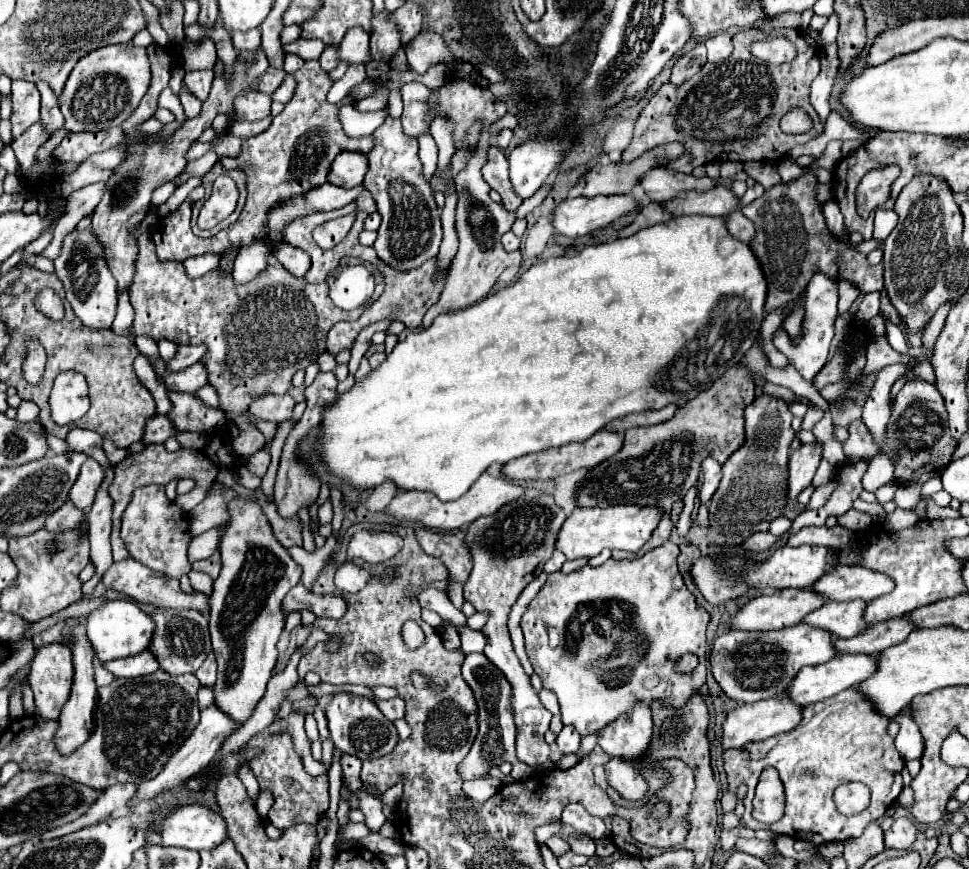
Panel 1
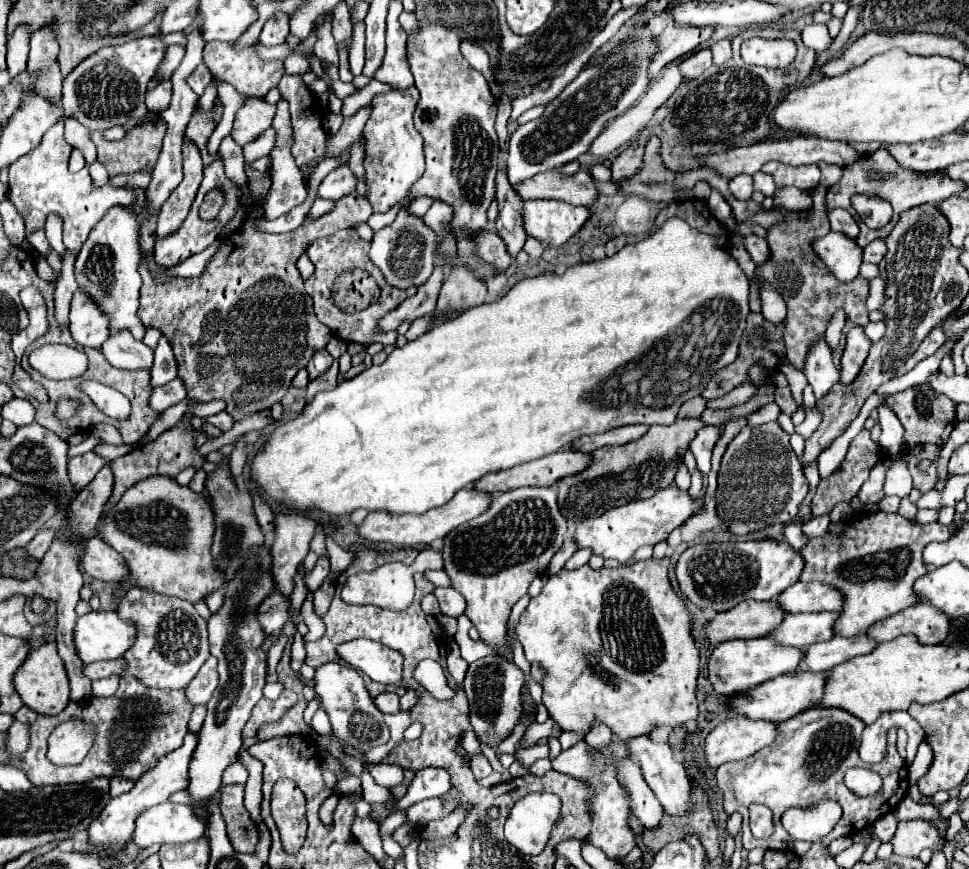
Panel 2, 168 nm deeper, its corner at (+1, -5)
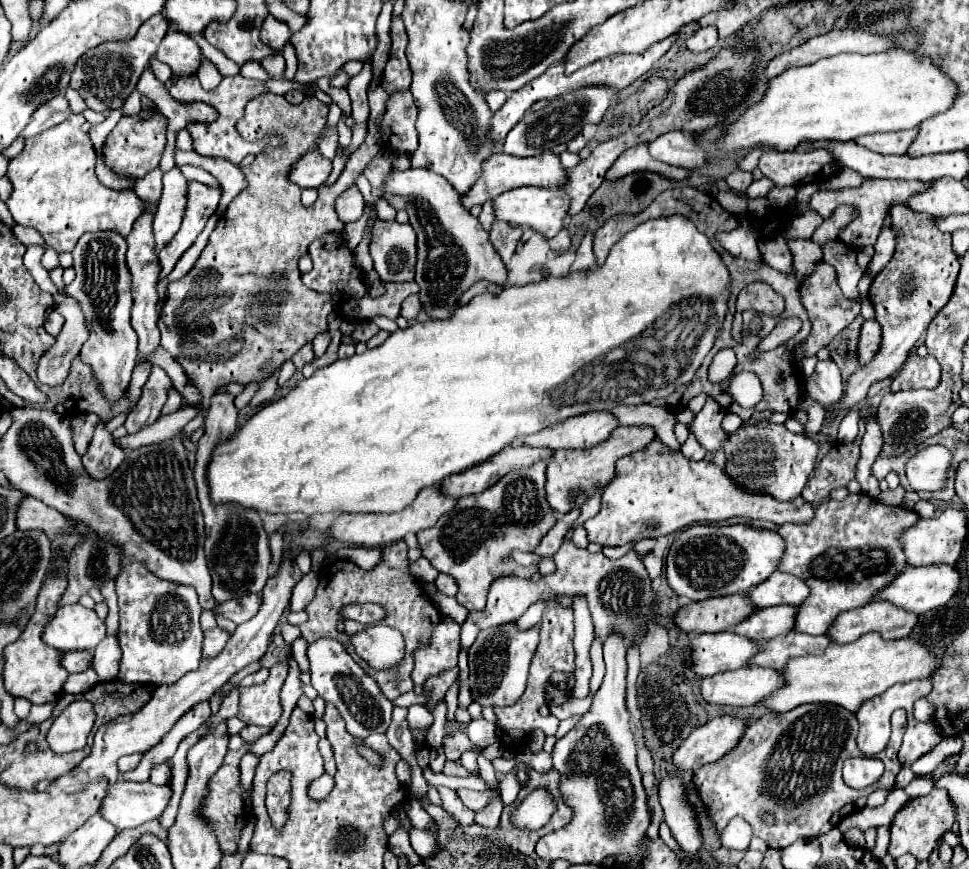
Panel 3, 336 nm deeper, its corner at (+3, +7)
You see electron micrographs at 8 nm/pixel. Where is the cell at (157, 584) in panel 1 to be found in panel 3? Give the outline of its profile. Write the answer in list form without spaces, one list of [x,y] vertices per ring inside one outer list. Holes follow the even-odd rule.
[[[25,496],[19,502],[15,524],[19,530],[39,528],[39,530],[47,532],[49,538],[55,538],[63,530],[73,530],[73,526],[69,524],[69,520],[61,512],[57,512],[55,508],[43,504],[41,500],[37,500],[33,496]]]

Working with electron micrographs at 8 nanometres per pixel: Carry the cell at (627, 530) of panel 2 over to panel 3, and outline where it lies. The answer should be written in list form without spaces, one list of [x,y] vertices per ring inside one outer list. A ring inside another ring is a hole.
[[[659,438],[649,442],[647,448],[617,460],[615,470],[615,482],[609,482],[603,490],[599,514],[585,522],[589,542],[601,546],[659,538],[697,522],[721,522],[733,516],[769,520],[779,526],[787,522],[805,524],[815,516],[815,508],[801,496],[791,502],[779,502],[765,492],[749,492],[715,462],[689,460],[681,450],[669,450]]]

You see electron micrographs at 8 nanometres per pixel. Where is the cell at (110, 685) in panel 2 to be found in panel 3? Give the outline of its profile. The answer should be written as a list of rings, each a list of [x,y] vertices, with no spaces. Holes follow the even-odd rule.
[[[111,632],[107,634],[95,648],[95,660],[93,668],[101,676],[101,680],[113,680],[119,670],[119,656],[121,648],[117,642],[117,636]]]

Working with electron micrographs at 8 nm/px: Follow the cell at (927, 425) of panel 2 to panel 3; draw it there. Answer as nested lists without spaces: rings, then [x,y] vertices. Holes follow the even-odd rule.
[[[915,352],[907,358],[905,368],[891,382],[891,390],[911,390],[911,388],[937,388],[941,380],[941,366],[935,356],[917,356]]]

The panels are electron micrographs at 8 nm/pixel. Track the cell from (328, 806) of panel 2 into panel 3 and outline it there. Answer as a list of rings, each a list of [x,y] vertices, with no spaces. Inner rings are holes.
[[[327,772],[323,776],[319,776],[315,782],[311,782],[309,786],[309,796],[313,800],[323,800],[331,790],[333,790],[335,782],[333,782],[333,776],[329,776]]]

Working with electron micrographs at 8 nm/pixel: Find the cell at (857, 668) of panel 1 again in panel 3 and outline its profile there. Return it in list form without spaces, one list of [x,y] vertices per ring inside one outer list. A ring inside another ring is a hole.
[[[745,666],[699,680],[705,702],[727,706],[755,706],[779,684],[783,684],[779,670],[759,666]]]

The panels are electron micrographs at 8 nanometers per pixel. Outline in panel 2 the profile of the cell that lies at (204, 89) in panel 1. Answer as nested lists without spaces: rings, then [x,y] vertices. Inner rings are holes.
[[[201,64],[201,68],[197,68],[193,72],[193,76],[189,76],[189,86],[193,88],[193,92],[197,92],[199,96],[205,92],[205,88],[211,84],[211,72],[209,68],[205,68],[205,64]]]

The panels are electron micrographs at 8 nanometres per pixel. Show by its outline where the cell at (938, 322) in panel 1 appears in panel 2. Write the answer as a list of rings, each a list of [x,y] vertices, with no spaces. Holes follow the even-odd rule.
[[[897,458],[887,470],[885,478],[885,494],[895,494],[895,496],[909,496],[913,484],[911,484],[911,474],[907,468],[907,460]]]

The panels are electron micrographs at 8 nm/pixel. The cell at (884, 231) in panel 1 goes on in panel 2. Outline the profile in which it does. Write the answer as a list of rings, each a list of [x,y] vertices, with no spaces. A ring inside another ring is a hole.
[[[877,238],[877,240],[873,240],[873,244],[869,244],[869,246],[865,248],[863,260],[865,260],[865,262],[875,262],[875,264],[879,264],[879,262],[883,260],[883,256],[885,256],[885,240]]]

